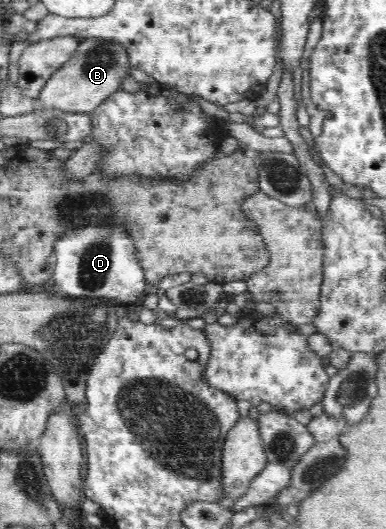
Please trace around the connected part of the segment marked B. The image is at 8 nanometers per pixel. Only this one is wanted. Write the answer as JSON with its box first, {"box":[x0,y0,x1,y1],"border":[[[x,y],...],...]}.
{"box":[37,38,130,112],"border":[[[86,38],[80,41],[74,56],[63,64],[46,81],[37,96],[46,108],[55,108],[64,112],[92,112],[102,101],[120,89],[121,80],[130,76],[128,51],[117,42],[100,38]]]}

